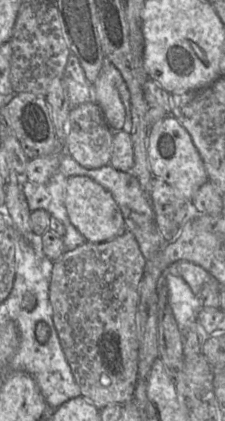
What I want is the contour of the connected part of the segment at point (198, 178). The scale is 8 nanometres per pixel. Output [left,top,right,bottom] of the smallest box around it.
[147,114,209,200]

